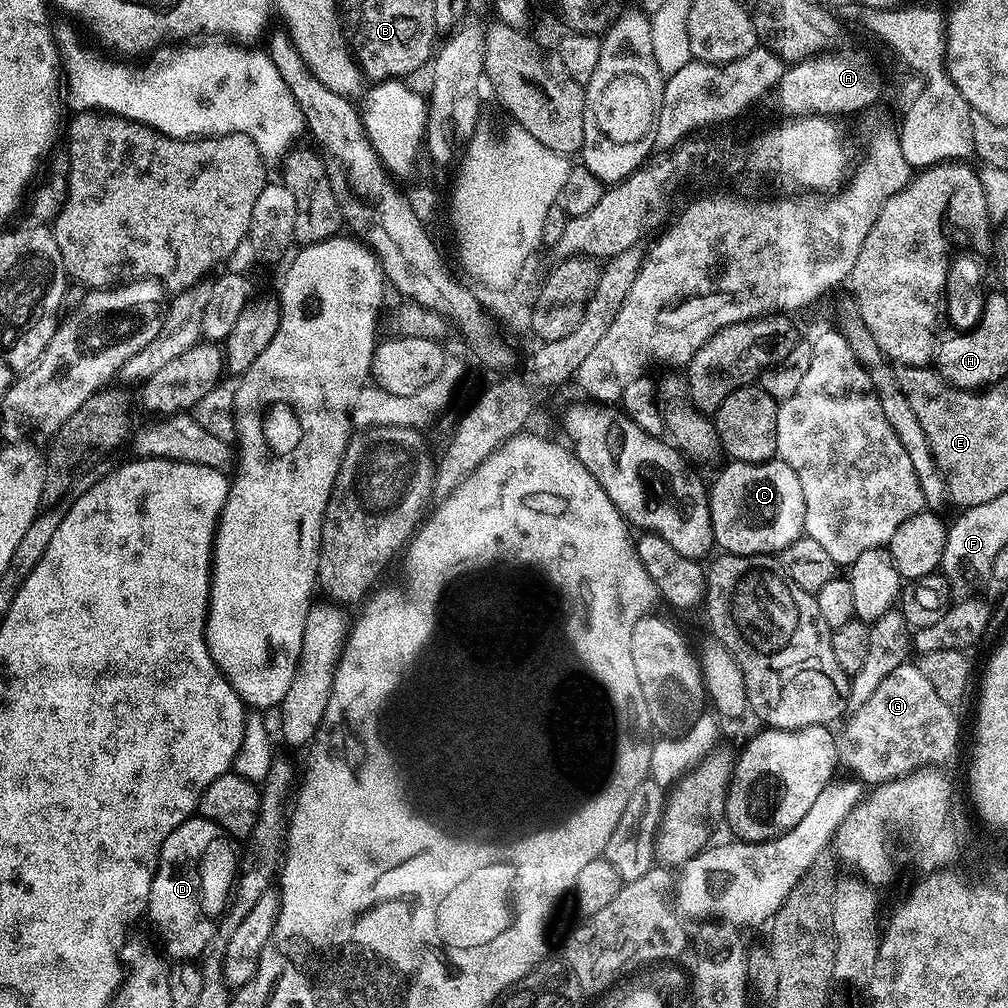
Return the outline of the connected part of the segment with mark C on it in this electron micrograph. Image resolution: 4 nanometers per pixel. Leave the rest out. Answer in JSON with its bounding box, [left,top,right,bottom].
[707,458,806,556]

